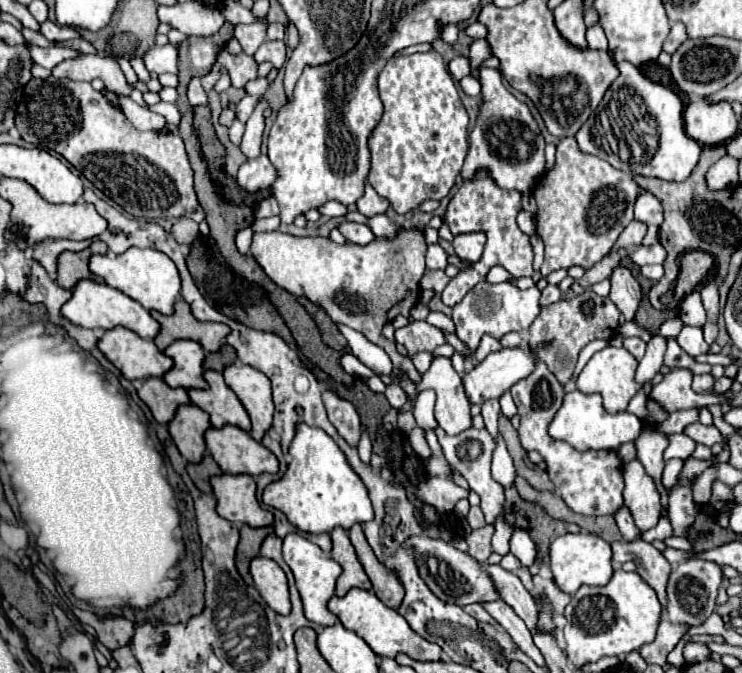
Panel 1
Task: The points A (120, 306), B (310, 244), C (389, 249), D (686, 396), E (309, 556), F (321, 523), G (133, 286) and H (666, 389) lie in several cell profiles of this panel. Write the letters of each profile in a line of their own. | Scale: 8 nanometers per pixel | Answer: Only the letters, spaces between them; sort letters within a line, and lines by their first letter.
A
B C
D H
E
F
G

